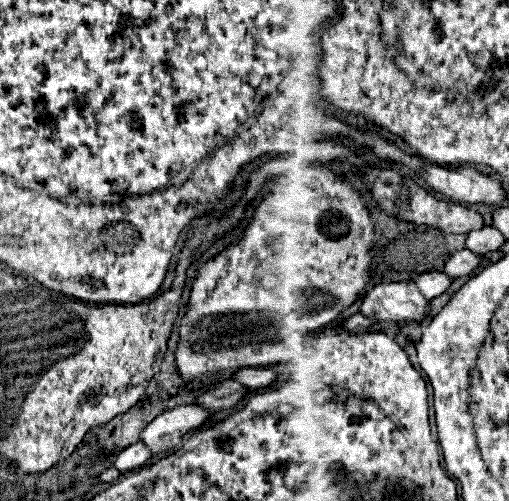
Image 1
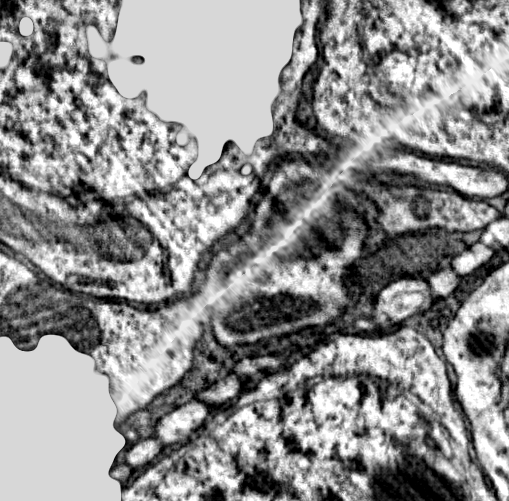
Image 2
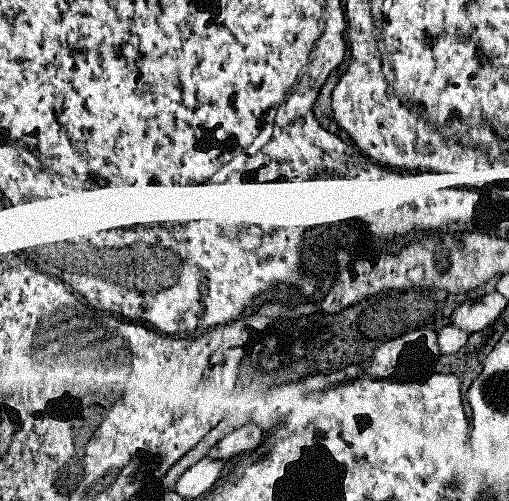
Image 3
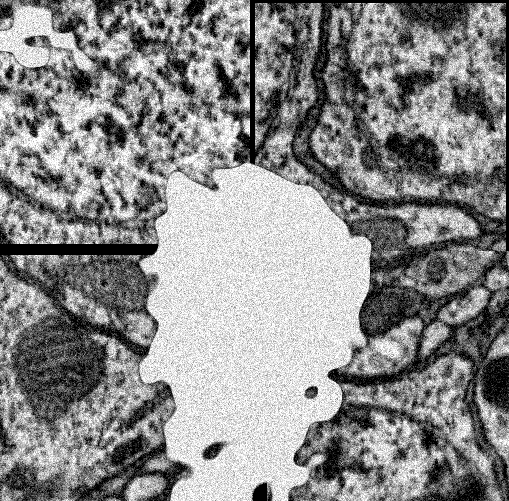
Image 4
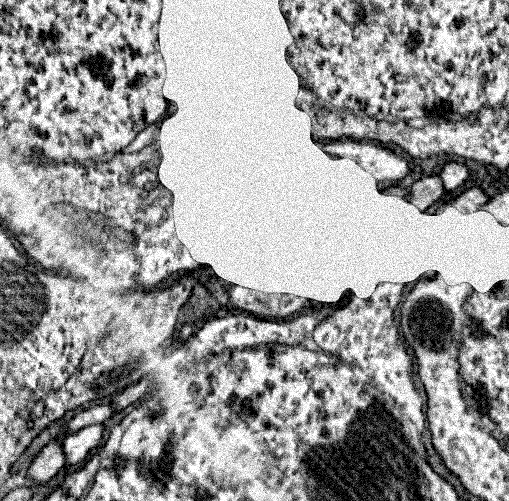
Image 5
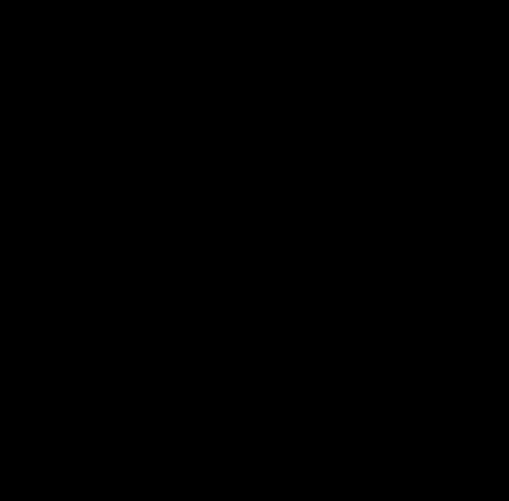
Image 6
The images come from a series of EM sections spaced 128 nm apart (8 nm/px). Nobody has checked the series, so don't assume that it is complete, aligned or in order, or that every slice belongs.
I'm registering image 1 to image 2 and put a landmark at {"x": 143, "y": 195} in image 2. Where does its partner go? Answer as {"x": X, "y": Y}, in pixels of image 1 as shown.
{"x": 136, "y": 196}

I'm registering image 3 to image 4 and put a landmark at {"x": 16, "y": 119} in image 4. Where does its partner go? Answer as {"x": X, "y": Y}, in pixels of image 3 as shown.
{"x": 35, "y": 82}

